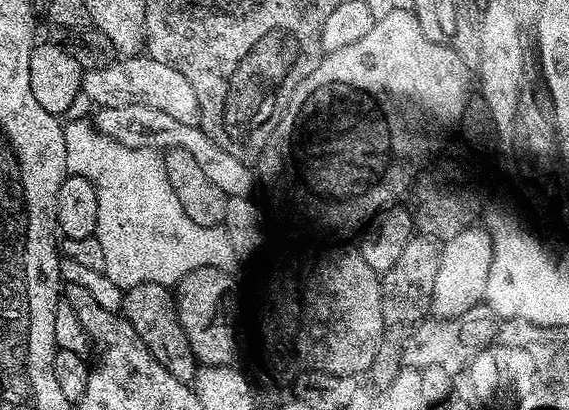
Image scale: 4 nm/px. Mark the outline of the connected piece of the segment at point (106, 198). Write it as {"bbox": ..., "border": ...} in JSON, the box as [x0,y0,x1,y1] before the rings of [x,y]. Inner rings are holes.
{"bbox":[64,119,239,289],"border":[[[73,119],[70,123],[64,124],[65,128],[65,148],[67,149],[67,172],[70,175],[82,175],[87,177],[95,185],[95,193],[99,197],[99,221],[97,222],[96,239],[99,245],[103,245],[103,261],[105,262],[105,274],[111,277],[122,289],[128,289],[140,283],[164,283],[166,285],[176,284],[177,280],[183,278],[187,273],[191,273],[200,267],[217,267],[220,271],[232,272],[233,266],[239,263],[239,257],[234,253],[233,246],[229,243],[229,238],[225,236],[224,230],[220,226],[200,227],[191,221],[183,213],[183,205],[179,205],[179,197],[175,197],[175,189],[171,189],[171,181],[167,181],[167,169],[164,158],[156,150],[147,147],[128,147],[111,137],[107,137],[98,131],[92,122],[85,119]]]}

